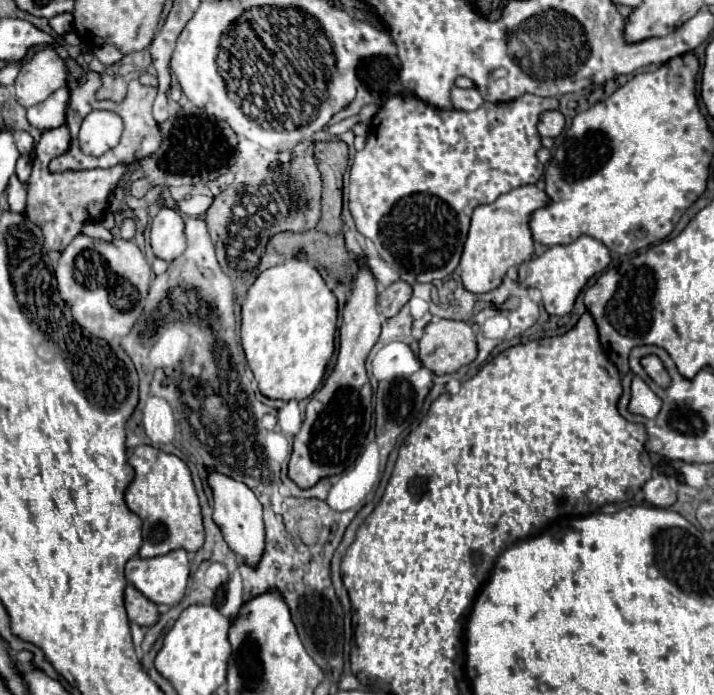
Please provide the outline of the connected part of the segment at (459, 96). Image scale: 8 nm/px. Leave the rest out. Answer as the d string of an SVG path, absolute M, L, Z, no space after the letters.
M453 87L451 103L455 109L461 109L461 111L477 111L483 105L483 99L481 99L481 93L477 89Z

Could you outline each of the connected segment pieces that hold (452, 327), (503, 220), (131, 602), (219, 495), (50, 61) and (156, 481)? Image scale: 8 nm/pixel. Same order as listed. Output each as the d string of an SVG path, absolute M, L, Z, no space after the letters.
M433 319L419 339L419 359L435 375L455 373L477 357L477 339L471 323Z
M521 185L497 201L479 205L471 217L469 237L465 241L461 257L461 279L465 289L471 293L485 293L495 289L511 265L521 265L531 259L535 251L535 241L529 229L529 219L533 211L549 205L549 195L537 185Z
M133 585L125 589L125 607L127 607L129 621L141 627L153 627L159 621L157 605L145 599L145 595L141 595L141 591L137 591Z
M209 473L209 485L213 487L215 503L213 503L213 521L221 529L229 549L241 557L241 561L249 567L257 567L257 563L265 555L265 527L263 527L263 509L253 491L231 477Z
M43 47L23 63L15 79L15 97L23 107L33 107L61 87L67 87L65 63L51 47Z
M139 445L129 457L129 463L135 469L135 479L125 491L125 501L127 507L143 521L143 547L139 551L139 557L147 559L167 555L169 551L181 547L189 553L199 551L205 541L205 529L189 467L179 457L163 453L161 449L149 445Z

